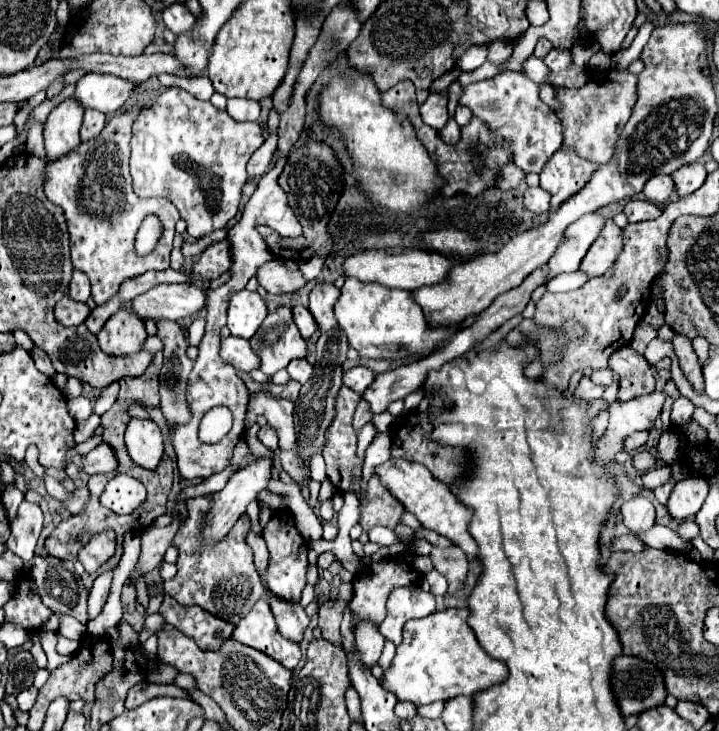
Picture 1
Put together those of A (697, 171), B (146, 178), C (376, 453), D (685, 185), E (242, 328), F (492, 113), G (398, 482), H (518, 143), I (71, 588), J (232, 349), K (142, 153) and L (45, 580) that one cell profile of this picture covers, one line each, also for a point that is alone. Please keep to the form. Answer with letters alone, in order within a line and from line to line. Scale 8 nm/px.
A D
B K
C
E
F H
G
I L
J

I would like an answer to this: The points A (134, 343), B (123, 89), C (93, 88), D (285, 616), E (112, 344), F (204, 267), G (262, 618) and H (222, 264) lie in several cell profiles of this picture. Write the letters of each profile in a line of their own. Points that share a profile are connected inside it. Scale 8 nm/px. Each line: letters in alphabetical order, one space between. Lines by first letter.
A E
B C
D
F H
G

